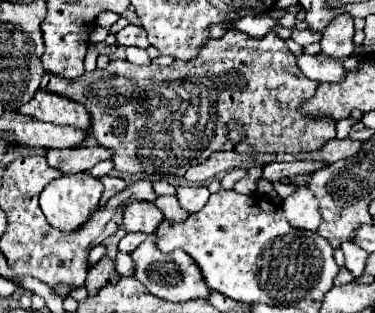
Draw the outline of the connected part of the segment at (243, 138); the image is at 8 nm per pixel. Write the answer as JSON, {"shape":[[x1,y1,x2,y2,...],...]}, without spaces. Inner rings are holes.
{"shape":[[228,30,220,40,208,40,196,60,174,60,168,66,136,66,128,60,112,60,108,68,94,70,86,78,66,80,46,72,40,88,64,94,82,102,92,118,92,136,106,148,114,150,114,166,124,174,160,174,182,176,190,166,204,162,216,150,234,152,314,152,324,142,336,136,334,120,306,120,298,112,298,104,314,94,316,82,306,78,298,66,296,56,286,48,284,40,274,32,262,38,252,38,240,30],[102,78,128,78,128,84,92,88]]}

